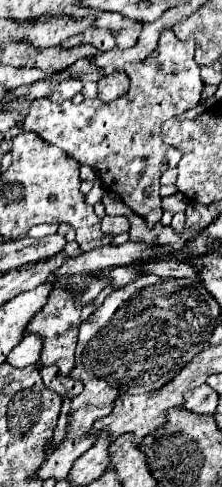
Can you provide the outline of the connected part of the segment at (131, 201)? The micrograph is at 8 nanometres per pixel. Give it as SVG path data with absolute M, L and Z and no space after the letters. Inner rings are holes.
M165 31L157 49L147 59L125 65L131 87L123 97L111 103L83 99L79 105L71 101L53 103L49 99L35 99L23 121L23 129L35 131L41 139L53 143L77 163L93 167L105 189L115 193L149 227L153 227L163 215L159 177L163 171L177 167L181 159L177 147L163 145L161 127L167 119L197 107L203 89L193 53L193 41L179 41L171 31Z

